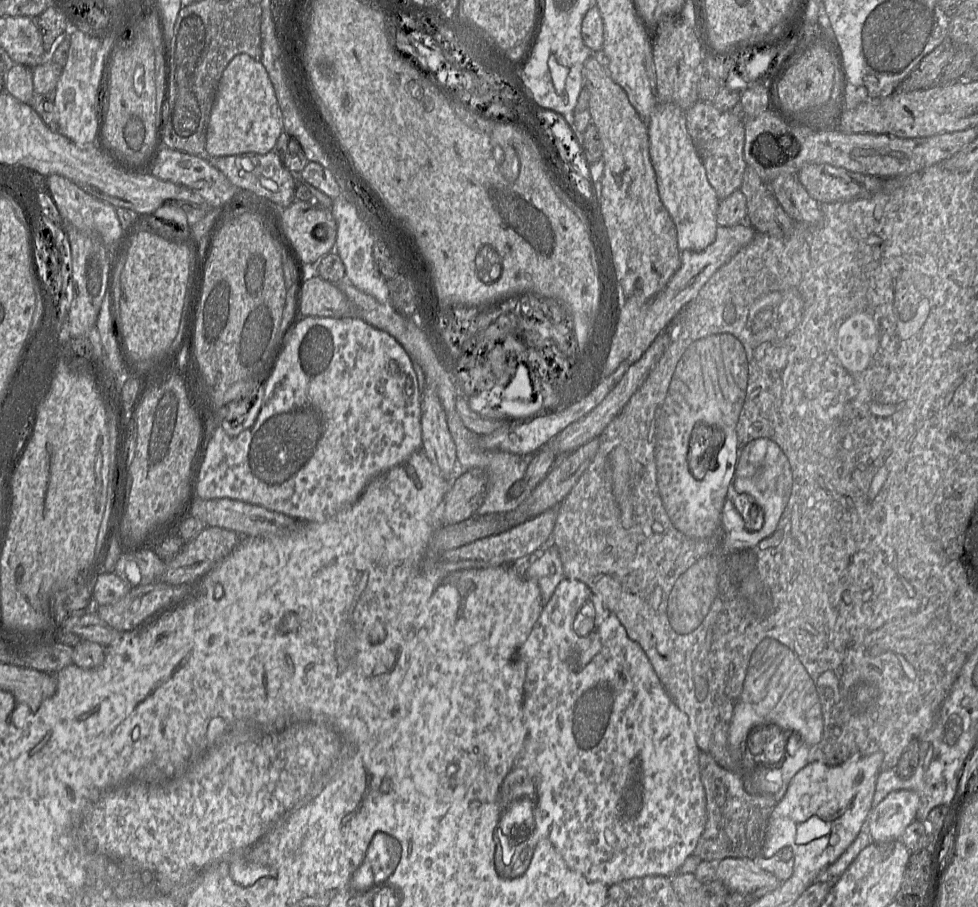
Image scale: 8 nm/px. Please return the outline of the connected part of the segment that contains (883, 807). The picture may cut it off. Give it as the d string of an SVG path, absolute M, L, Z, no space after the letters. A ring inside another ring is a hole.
M911 790L888 794L867 816L873 843L899 840L906 828L916 819L919 795Z

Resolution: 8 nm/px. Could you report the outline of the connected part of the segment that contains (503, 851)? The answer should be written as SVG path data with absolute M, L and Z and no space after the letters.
M521 829L509 831L509 834L497 834L495 867L502 878L513 879L522 876L528 869L537 838L525 839Z

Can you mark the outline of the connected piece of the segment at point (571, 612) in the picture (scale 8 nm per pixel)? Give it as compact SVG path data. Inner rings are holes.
M565 577L550 600L544 604L530 635L519 648L516 659L526 664L523 701L526 738L511 770L501 784L501 804L530 800L534 808L534 818L533 823L527 825L547 825L549 834L543 838L552 843L570 870L589 881L601 882L610 887L632 878L656 875L670 877L677 874L686 859L694 853L707 820L706 797L699 767L700 749L687 715L677 707L665 690L644 650L628 637L617 616L586 584Z

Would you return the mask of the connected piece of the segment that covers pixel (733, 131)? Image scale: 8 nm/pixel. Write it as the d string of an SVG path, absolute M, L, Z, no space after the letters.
M697 101L685 111L687 131L705 167L707 178L718 198L723 200L739 190L747 168L743 148L745 130L743 122L731 111L718 109L713 102Z

